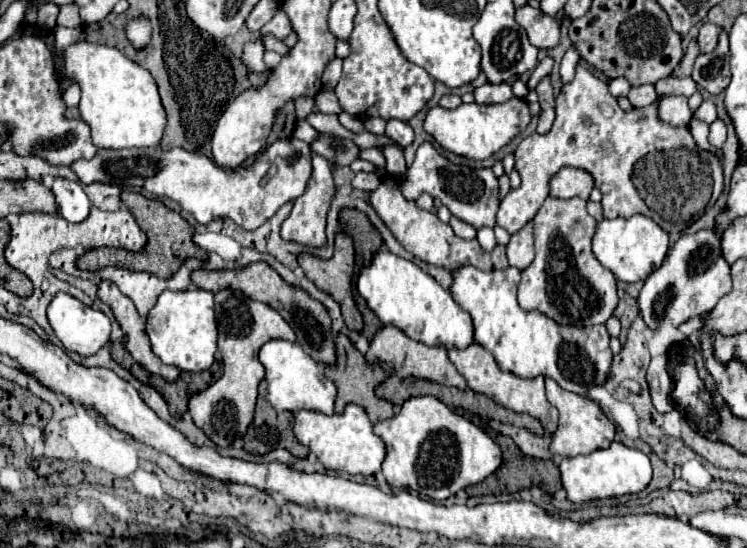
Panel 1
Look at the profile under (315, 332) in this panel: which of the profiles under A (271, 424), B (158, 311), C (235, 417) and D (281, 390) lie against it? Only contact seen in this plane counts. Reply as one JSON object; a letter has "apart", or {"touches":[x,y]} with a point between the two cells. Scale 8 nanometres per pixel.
{"A":"apart","B":{"touches":[207,290]},"C":{"touches":[262,303]},"D":{"touches":[309,355]}}

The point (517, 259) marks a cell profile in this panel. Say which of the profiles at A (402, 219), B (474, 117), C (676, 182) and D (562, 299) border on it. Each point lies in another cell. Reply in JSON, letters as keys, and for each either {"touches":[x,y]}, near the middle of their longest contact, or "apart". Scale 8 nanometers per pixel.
{"A":{"touches":[507,257]},"B":"apart","C":{"touches":[521,227]},"D":{"touches":[533,247]}}

